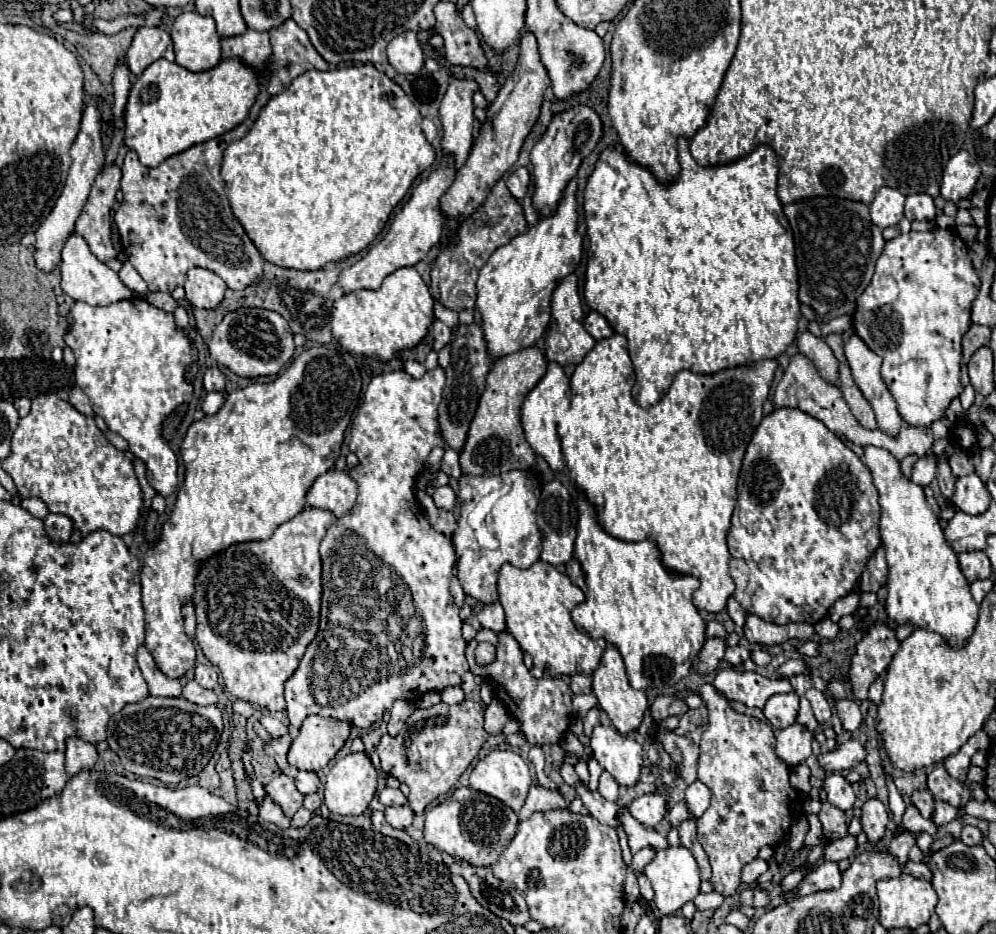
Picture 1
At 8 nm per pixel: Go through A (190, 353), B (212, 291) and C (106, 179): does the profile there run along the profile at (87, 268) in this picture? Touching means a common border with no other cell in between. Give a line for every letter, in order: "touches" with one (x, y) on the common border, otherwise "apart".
A: touches (102, 305)
B: apart
C: touches (89, 248)

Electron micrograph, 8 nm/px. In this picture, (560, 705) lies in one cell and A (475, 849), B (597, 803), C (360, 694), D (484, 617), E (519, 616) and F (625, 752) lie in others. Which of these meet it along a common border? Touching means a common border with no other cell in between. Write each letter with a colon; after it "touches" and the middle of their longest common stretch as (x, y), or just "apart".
A: apart
B: apart
C: touches (467, 662)
D: touches (493, 630)
E: touches (515, 639)
F: apart

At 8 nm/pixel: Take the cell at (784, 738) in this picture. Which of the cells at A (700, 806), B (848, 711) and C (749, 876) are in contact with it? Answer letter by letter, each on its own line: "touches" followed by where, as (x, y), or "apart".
A: apart
B: apart
C: apart

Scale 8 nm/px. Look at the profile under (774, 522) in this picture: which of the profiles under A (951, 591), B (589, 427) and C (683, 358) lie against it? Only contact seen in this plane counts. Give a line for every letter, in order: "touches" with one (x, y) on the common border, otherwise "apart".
A: touches (878, 497)
B: touches (734, 506)
C: apart

